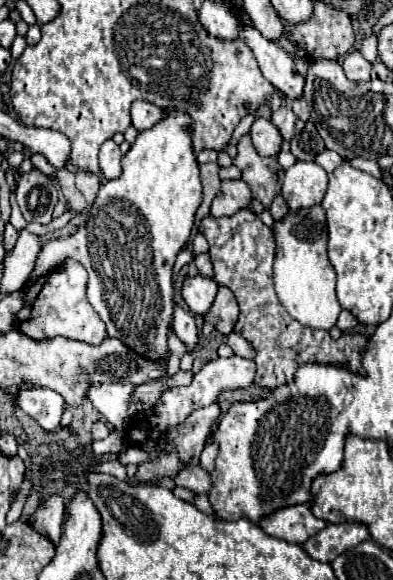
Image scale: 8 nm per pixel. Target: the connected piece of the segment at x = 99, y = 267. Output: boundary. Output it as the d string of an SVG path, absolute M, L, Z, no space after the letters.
M183 111L165 113L163 121L155 127L141 131L131 149L123 155L121 167L123 173L119 179L107 181L101 185L99 195L91 207L91 215L85 223L85 231L77 231L67 239L51 239L43 245L35 269L29 277L35 279L39 271L49 271L55 263L61 263L67 257L77 259L89 275L87 281L87 301L101 317L107 329L107 337L115 337L141 355L147 361L167 361L171 349L167 345L169 333L173 329L173 307L175 307L175 283L173 283L173 265L179 251L185 247L195 211L201 203L201 183L199 183L199 165L187 135L191 119Z

